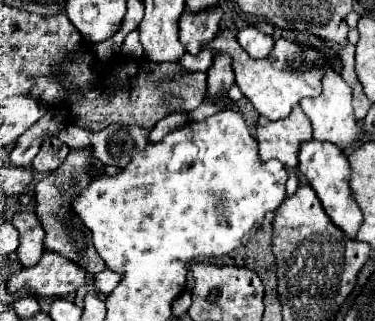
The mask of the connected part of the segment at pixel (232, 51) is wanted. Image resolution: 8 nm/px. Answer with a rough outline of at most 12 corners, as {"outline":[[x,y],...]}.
{"outline":[[221,28],[179,64],[207,72],[231,56],[235,82],[255,110],[285,118],[321,94],[327,56],[279,38],[255,60]]}

